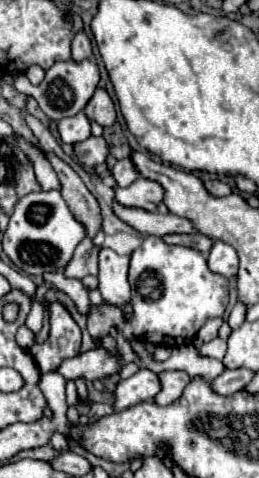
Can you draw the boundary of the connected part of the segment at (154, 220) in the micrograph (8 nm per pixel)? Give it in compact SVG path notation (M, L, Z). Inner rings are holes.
M117 200L111 202L111 208L119 220L135 228L139 234L165 236L175 232L195 232L189 220L179 218L175 214L159 214L159 212L147 212L141 208L127 208L127 206L121 206Z

